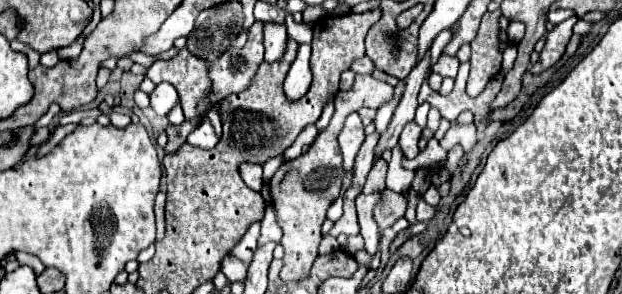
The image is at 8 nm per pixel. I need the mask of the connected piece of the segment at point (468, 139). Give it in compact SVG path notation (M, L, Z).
M451 125L451 129L447 131L447 135L443 137L441 145L445 149L451 149L455 143L461 143L465 153L473 149L475 145L475 125Z

